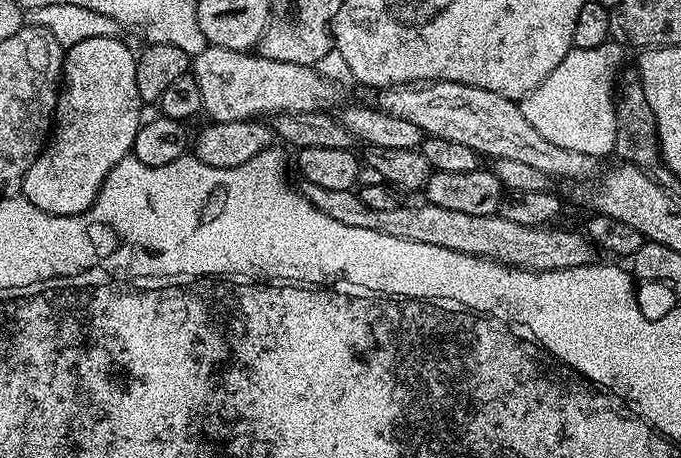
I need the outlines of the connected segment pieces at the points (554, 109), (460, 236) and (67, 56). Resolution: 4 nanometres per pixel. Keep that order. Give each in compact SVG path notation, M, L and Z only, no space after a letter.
M615 42L590 46L590 50L573 48L558 66L554 66L550 78L546 78L542 86L519 101L526 122L530 122L542 138L566 146L566 150L578 150L578 154L597 158L611 157L616 130L614 89L625 63L624 55L625 49Z
M305 183L304 197L322 214L342 222L342 226L358 226L362 230L378 230L394 238L406 238L414 242L426 242L429 246L446 246L446 250L458 250L462 254L481 256L483 260L495 260L507 264L513 270L526 272L549 272L566 270L587 264L597 263L598 249L583 231L567 232L564 228L545 226L522 226L510 222L499 214L494 216L475 216L462 214L462 210L446 210L427 202L401 206L398 210L370 210L366 202L353 189L326 190L323 186Z
M120 36L86 38L86 42L78 42L64 53L62 87L56 98L54 127L48 143L30 170L26 170L26 178L20 187L24 199L34 202L38 210L46 210L46 214L73 216L85 212L96 201L101 186L106 182L106 174L110 174L110 170L131 153L142 123L142 101L136 81L136 56L122 41Z

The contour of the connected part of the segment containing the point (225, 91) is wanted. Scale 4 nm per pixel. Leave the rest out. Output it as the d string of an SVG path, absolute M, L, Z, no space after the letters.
M211 46L202 50L202 54L198 54L191 61L190 74L198 82L198 91L202 94L203 115L208 115L209 121L218 123L271 118L283 112L322 112L331 109L330 106L335 102L338 92L337 85L322 78L322 74L318 74L313 65L274 62L274 58L266 58L251 51L235 52Z

